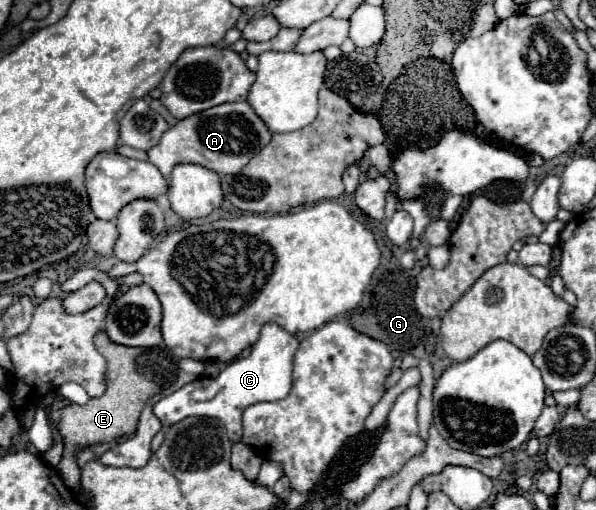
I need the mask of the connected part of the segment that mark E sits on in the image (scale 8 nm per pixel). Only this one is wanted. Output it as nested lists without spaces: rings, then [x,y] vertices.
[[[104,332],[94,338],[96,350],[106,358],[108,388],[102,398],[90,398],[86,406],[68,406],[50,412],[50,422],[58,428],[64,444],[102,444],[136,432],[136,422],[146,402],[168,390],[176,382],[178,358],[168,348],[130,348],[108,340]]]

